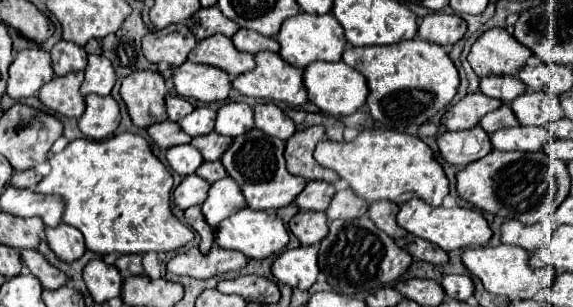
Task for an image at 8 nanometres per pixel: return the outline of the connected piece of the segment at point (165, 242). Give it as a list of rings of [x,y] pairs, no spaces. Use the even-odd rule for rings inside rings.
[[[120,133],[102,141],[92,139],[74,139],[60,153],[54,153],[50,159],[52,171],[36,185],[36,193],[56,195],[64,201],[62,221],[82,231],[86,247],[94,253],[148,253],[148,251],[174,251],[192,241],[194,233],[182,225],[170,211],[170,193],[172,193],[172,175],[170,171],[154,157],[150,145],[144,137],[134,133]]]

